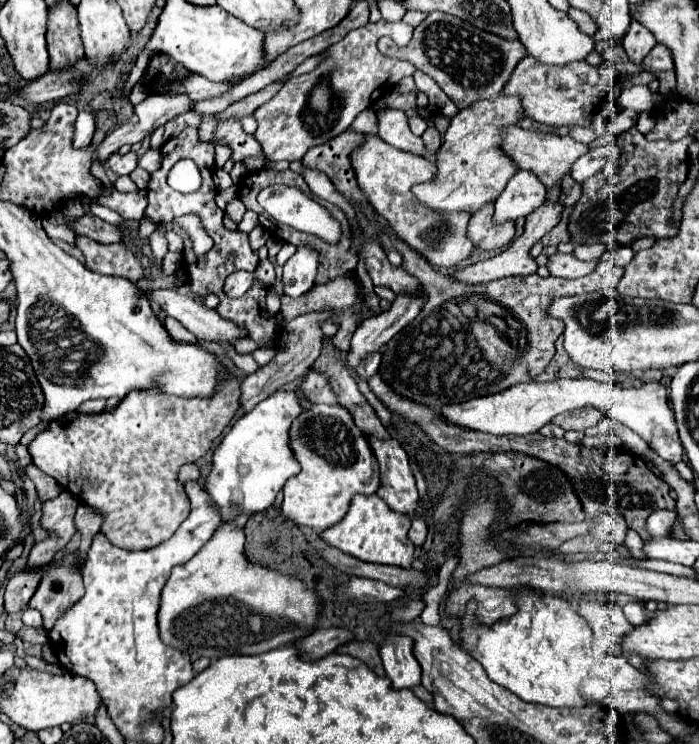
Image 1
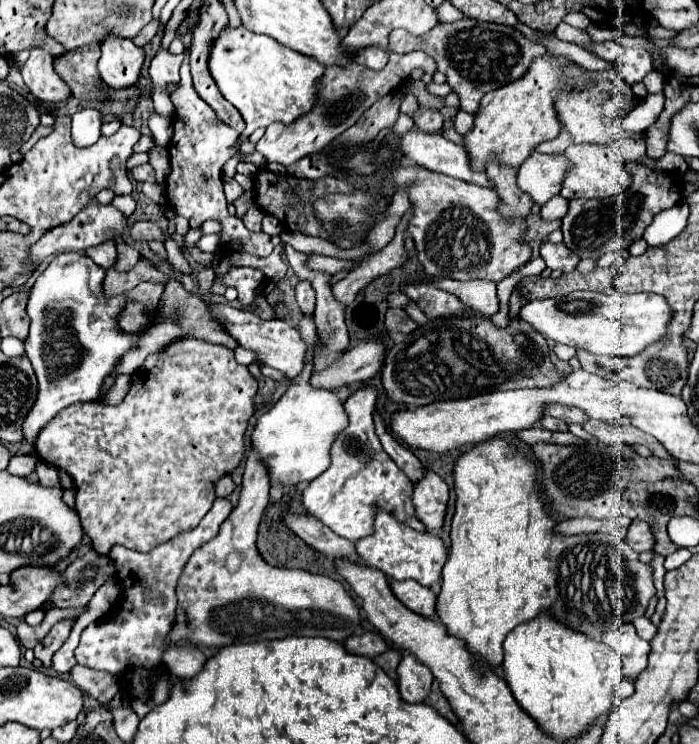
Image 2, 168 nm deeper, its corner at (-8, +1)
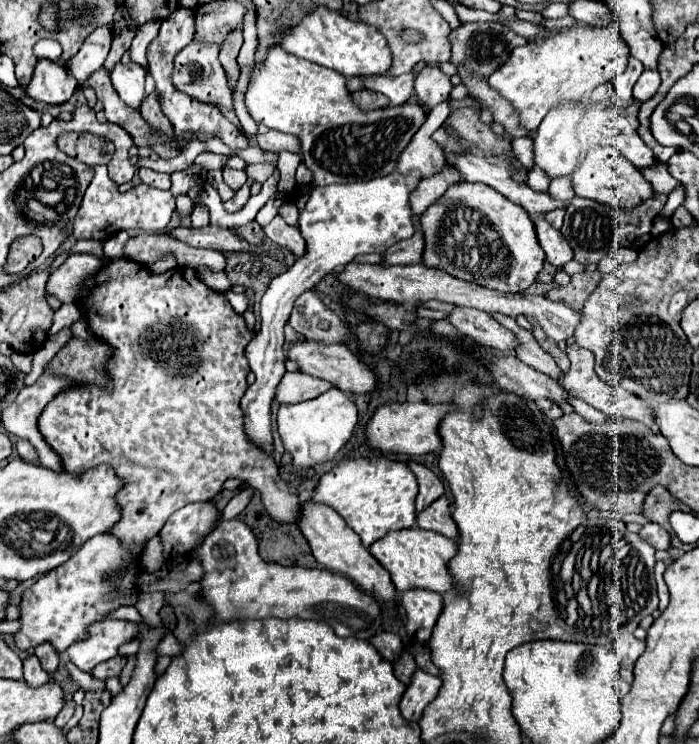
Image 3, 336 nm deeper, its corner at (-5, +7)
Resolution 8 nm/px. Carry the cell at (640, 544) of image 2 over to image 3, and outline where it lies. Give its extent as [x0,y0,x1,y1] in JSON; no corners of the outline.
[639,522,671,550]

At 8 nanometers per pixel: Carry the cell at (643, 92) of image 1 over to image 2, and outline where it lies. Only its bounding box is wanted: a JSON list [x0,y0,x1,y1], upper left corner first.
[644,72,664,94]

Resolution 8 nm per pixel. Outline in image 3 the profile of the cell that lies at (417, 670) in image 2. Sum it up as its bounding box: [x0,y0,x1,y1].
[399,670,441,722]

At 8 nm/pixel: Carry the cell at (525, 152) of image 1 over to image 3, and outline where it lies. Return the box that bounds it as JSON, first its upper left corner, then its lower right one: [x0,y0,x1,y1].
[571,146,655,210]

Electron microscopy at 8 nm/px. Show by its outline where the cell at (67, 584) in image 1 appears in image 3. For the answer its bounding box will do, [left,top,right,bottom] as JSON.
[35,644,59,674]

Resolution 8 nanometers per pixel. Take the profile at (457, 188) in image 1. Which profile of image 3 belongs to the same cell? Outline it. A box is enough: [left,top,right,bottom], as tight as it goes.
[489,18,629,132]

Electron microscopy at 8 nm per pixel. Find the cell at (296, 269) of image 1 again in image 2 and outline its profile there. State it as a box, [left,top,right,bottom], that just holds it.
[296,280,316,312]

